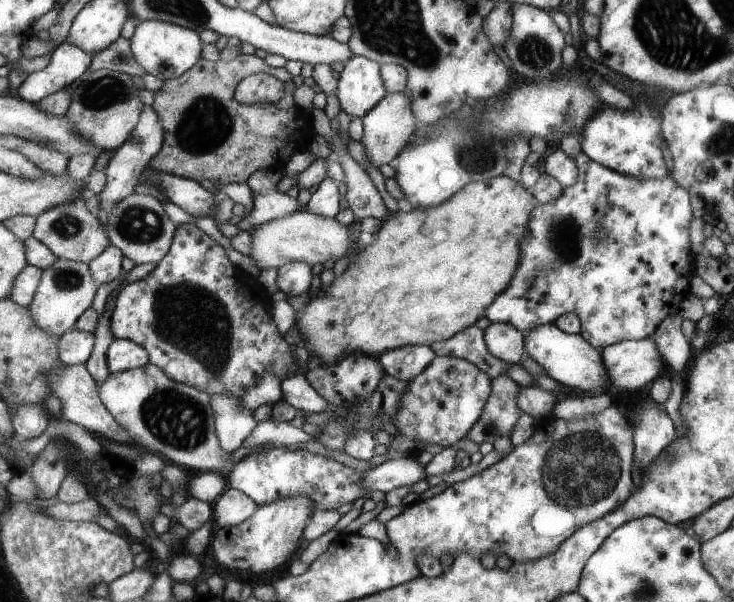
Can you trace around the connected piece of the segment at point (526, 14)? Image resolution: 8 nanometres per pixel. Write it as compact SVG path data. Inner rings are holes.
M515 4L514 27L502 46L501 52L512 62L512 69L522 76L533 79L546 79L548 74L560 68L560 52L564 48L564 34L550 18L546 9L526 4Z

